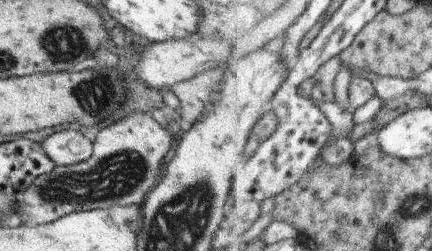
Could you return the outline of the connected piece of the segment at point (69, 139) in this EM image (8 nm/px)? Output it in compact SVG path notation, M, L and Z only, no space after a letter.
M74 130L55 132L38 144L55 166L77 164L91 156L92 143Z

